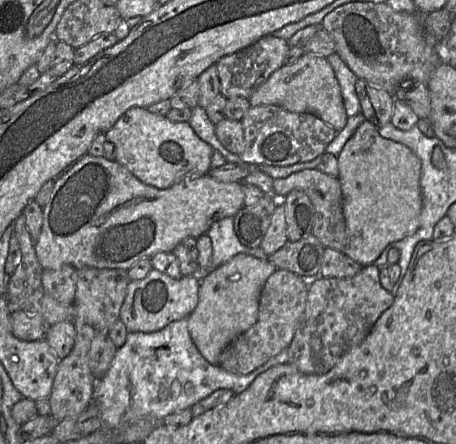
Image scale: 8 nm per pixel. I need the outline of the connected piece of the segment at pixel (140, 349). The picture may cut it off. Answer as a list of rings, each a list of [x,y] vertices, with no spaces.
[[[188,317],[173,321],[156,332],[128,332],[125,343],[117,349],[108,371],[95,380],[93,402],[101,414],[102,428],[115,428],[129,421],[149,417],[161,421],[165,416],[191,408],[214,391],[225,388],[239,394],[247,389],[255,378],[269,368],[288,363],[288,356],[277,354],[275,359],[266,362],[249,374],[233,374],[219,365],[209,363],[195,346],[189,330]]]

